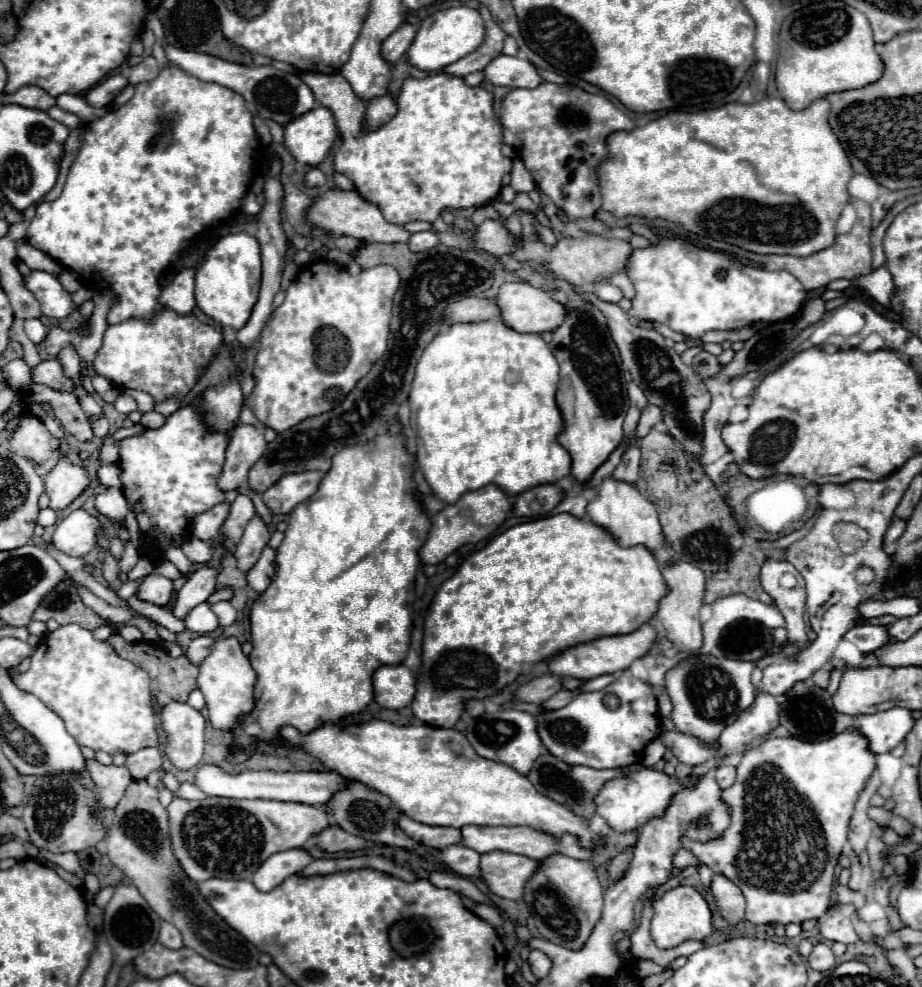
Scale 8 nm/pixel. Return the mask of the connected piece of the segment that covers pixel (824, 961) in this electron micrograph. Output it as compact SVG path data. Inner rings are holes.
M818 943L818 945L814 945L814 949L808 957L808 965L814 971L830 971L836 965L836 957L826 943Z

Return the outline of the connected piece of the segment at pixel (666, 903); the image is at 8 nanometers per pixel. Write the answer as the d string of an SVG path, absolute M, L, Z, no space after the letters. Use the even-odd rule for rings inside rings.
M676 887L666 891L660 899L654 901L654 917L650 923L650 935L660 949L670 949L680 945L686 939L702 941L712 933L712 913L708 903L694 887Z

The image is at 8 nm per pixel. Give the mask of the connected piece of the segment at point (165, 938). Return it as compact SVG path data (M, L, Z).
M162 921L158 941L160 941L162 945L166 945L168 949L180 949L180 947L184 947L184 941L182 941L180 931L178 931L174 925L170 925L168 921Z

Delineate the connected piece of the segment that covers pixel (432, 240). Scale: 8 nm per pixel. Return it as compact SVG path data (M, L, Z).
M422 231L422 233L414 233L408 241L408 247L412 251L426 251L432 249L438 243L438 237L432 231Z

